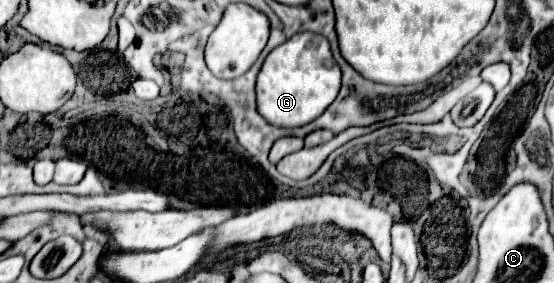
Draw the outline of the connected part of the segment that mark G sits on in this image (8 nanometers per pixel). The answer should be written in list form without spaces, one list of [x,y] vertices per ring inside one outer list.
[[[298,33],[278,45],[264,61],[258,83],[258,113],[276,127],[302,127],[320,117],[340,91],[340,67],[332,57],[330,43],[322,35]]]

